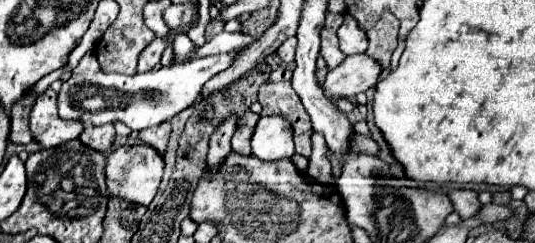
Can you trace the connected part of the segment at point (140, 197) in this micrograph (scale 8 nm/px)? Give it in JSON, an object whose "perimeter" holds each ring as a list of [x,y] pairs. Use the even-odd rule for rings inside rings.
{"perimeter":[[[145,143],[141,145],[123,145],[115,149],[111,155],[107,155],[107,167],[105,167],[105,179],[107,179],[107,193],[109,197],[123,199],[127,203],[135,205],[145,205],[153,201],[159,183],[163,177],[163,159],[153,147],[147,147]]]}

